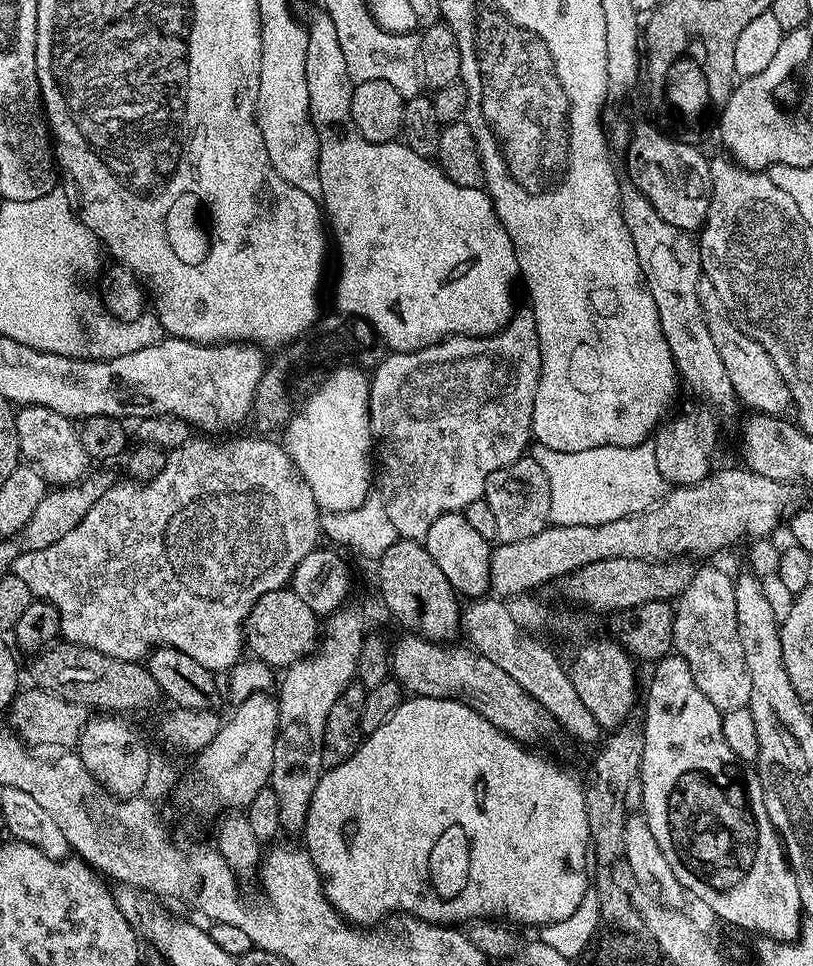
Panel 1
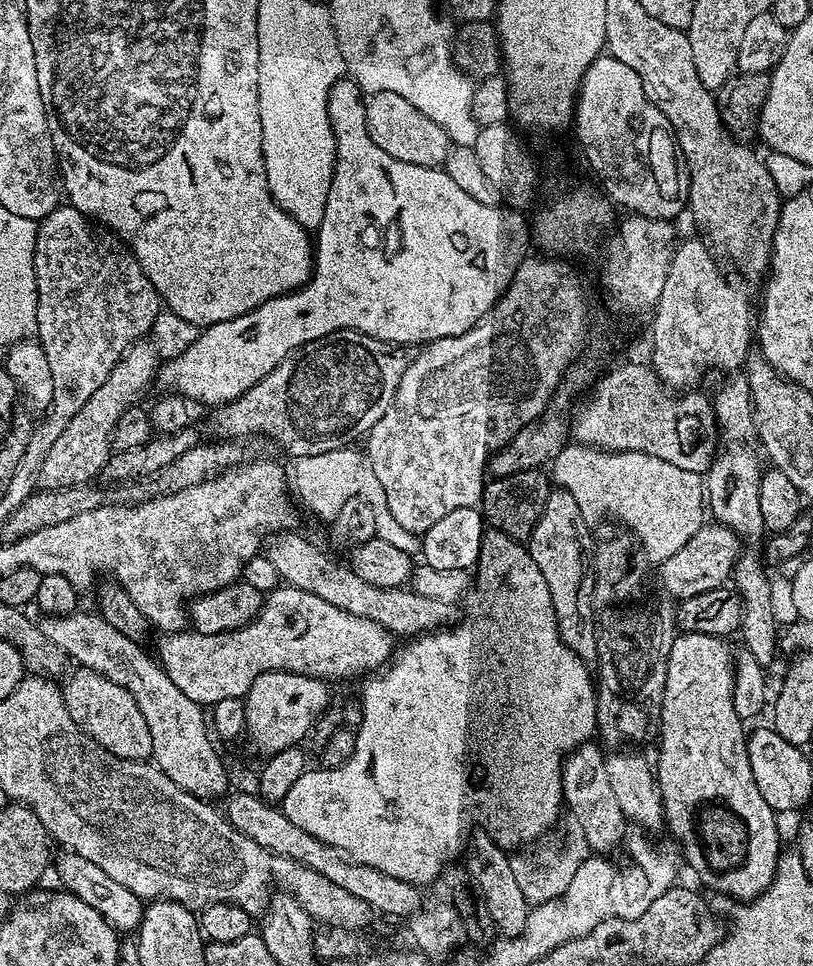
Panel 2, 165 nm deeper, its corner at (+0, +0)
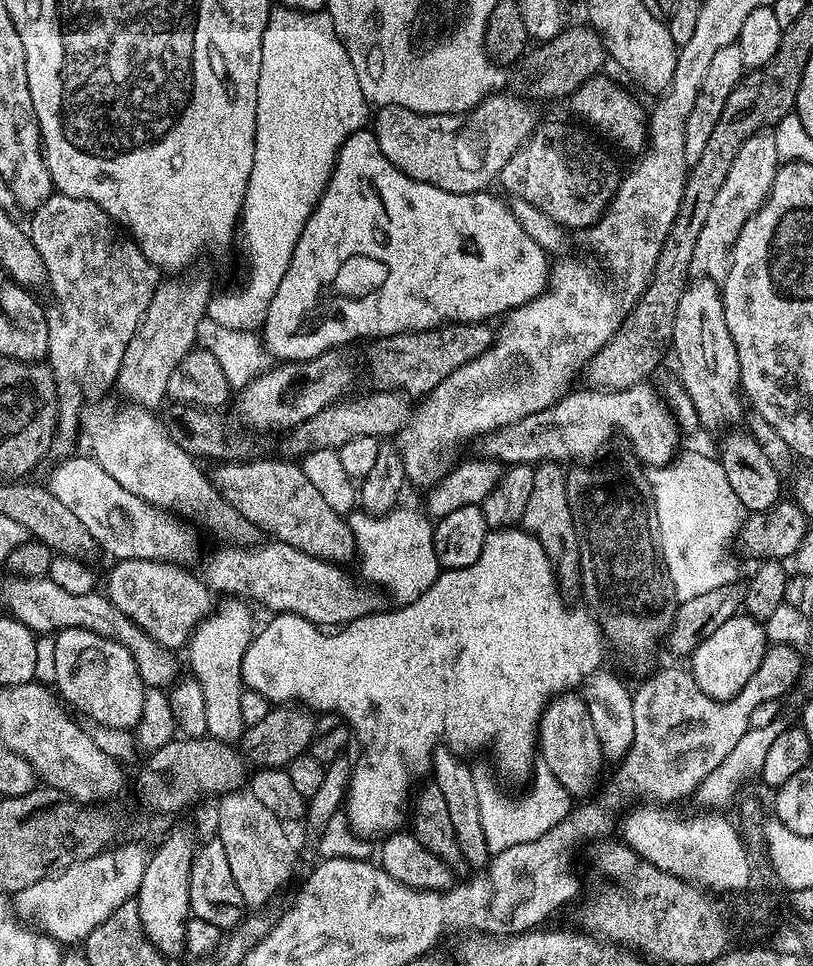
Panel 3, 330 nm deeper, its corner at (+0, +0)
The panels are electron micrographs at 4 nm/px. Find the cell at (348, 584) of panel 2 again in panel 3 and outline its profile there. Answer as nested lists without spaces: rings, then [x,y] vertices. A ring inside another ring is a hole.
[[[104,398],[98,402],[87,403],[83,411],[80,412],[80,430],[77,433],[77,453],[83,456],[89,456],[95,459],[104,471],[107,474],[110,474],[114,480],[118,481],[121,486],[123,486],[127,491],[131,492],[132,494],[138,496],[138,498],[142,498],[142,500],[152,503],[154,506],[158,506],[162,509],[167,509],[174,511],[177,515],[190,518],[188,516],[196,516],[200,521],[206,522],[207,526],[216,534],[218,534],[222,539],[222,541],[230,543],[234,546],[252,546],[255,545],[260,538],[260,531],[258,528],[253,526],[252,523],[246,518],[242,518],[240,514],[224,498],[222,498],[220,492],[216,488],[216,485],[212,483],[211,477],[200,470],[199,464],[195,457],[186,454],[184,450],[176,442],[174,442],[170,437],[166,434],[166,430],[164,428],[163,421],[151,410],[147,408],[141,407],[139,404],[133,404],[131,402],[124,402],[122,403],[119,399],[112,399],[112,398]]]

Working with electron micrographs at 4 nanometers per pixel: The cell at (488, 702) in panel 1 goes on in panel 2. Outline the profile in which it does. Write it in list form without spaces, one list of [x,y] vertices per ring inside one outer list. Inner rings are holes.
[[[279,586],[267,593],[260,613],[249,624],[238,630],[222,634],[201,634],[195,630],[170,632],[159,637],[161,668],[167,672],[170,682],[194,698],[201,706],[211,706],[222,702],[222,698],[243,698],[247,696],[254,678],[263,672],[297,672],[303,676],[323,678],[325,681],[344,680],[347,676],[360,676],[375,673],[384,667],[394,655],[394,636],[378,622],[370,618],[348,613],[326,602],[316,594],[291,586]]]

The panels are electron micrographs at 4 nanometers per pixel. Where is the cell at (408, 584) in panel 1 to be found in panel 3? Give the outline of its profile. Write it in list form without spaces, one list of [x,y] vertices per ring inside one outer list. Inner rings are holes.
[[[288,458],[256,459],[220,462],[213,467],[216,469],[210,472],[211,481],[222,498],[261,533],[269,532],[269,537],[288,543],[308,555],[335,565],[347,565],[347,560],[356,556],[356,540],[348,529],[348,521],[330,507],[322,494],[318,494],[310,478],[306,478],[303,467]]]

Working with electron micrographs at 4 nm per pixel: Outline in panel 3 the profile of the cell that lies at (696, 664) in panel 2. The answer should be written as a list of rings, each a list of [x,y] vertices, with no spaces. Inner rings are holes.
[[[749,614],[732,616],[722,626],[710,634],[690,655],[690,671],[694,682],[702,690],[702,694],[710,694],[715,700],[729,700],[750,682],[754,670],[762,662],[764,653],[768,651],[770,641],[765,625]]]

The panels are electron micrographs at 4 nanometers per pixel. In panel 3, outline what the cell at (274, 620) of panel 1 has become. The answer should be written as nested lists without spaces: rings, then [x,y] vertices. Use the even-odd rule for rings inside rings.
[[[116,560],[108,572],[108,589],[106,595],[122,614],[126,614],[150,638],[169,650],[183,649],[188,643],[189,636],[199,626],[201,620],[213,611],[214,593],[207,587],[199,575],[191,576],[187,567],[148,560]]]

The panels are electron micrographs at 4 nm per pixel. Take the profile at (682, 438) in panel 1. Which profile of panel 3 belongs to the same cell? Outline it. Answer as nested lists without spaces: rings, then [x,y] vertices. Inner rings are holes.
[[[765,130],[746,138],[742,146],[738,146],[738,154],[734,154],[734,162],[730,162],[730,170],[722,186],[718,186],[718,195],[714,198],[714,206],[710,206],[710,214],[706,214],[706,222],[698,233],[698,242],[694,245],[691,271],[701,277],[717,282],[723,281],[728,272],[728,262],[732,255],[732,247],[748,219],[766,202],[770,194],[770,186],[774,186],[776,171],[781,166],[778,150],[774,147],[771,131]]]

